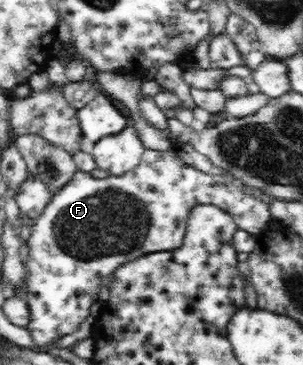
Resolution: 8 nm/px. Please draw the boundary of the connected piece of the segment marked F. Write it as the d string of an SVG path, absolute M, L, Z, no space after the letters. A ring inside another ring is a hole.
M147 149L143 154L142 160L139 165L135 166L123 174L109 175L106 178L95 178L89 172L83 172L82 170L75 170L71 180L65 182L63 186L59 187L59 190L52 193L50 201L44 206L41 214L35 219L35 224L31 228L30 237L28 238L28 246L30 247L29 259L27 262L27 277L28 277L28 292L24 296L29 303L31 309L31 322L26 326L33 335L33 338L37 341L37 344L44 346L46 343L53 341L54 339L61 338L66 334L71 334L78 330L79 325L83 324L89 316L89 310L93 306L93 302L99 302L99 292L101 288L110 288L114 281L114 276L119 267L127 261L131 261L134 258L139 258L139 255L146 255L151 251L159 250L171 250L181 246L184 241L185 233L187 232L188 220L192 210L197 205L211 203L215 206L222 207L226 210L235 221L237 228L247 231L250 237L253 237L271 218L270 207L267 203L251 197L251 195L245 194L243 189L233 184L231 177L227 175L220 175L215 172L205 173L198 170L195 167L183 163L178 155L173 151L157 151Z

